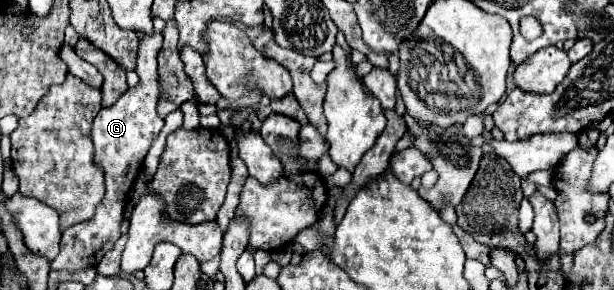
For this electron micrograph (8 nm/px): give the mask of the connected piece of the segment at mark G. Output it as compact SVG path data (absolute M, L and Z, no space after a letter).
M160 32L146 34L140 40L138 66L136 66L136 74L140 78L138 86L128 88L118 98L116 104L102 108L92 122L92 140L94 140L94 148L96 148L94 160L104 170L106 194L104 194L104 200L98 204L96 214L90 220L74 224L72 228L66 228L62 232L60 254L56 256L56 260L50 262L52 270L78 272L78 270L92 268L104 258L104 254L108 250L112 250L112 246L120 238L126 192L130 192L132 184L136 182L140 168L142 168L142 162L144 162L144 156L148 154L148 148L152 146L154 138L160 134L160 130L164 126L164 120L156 112L156 100L160 96L158 74L156 74L158 60L156 58L158 58L160 48L162 48L162 34Z

